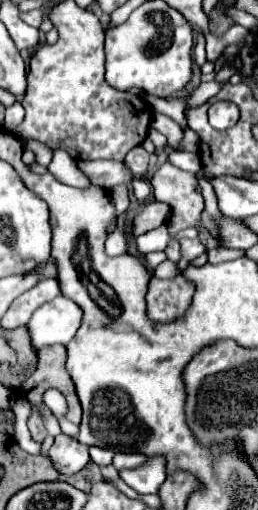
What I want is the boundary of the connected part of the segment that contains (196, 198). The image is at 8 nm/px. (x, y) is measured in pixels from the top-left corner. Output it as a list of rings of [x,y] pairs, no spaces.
[[[164,163],[164,165],[154,173],[154,177],[152,177],[152,189],[154,189],[156,201],[168,203],[168,205],[174,209],[173,217],[168,223],[170,243],[168,243],[168,247],[164,249],[164,253],[166,253],[166,257],[168,257],[170,261],[178,261],[178,259],[180,259],[180,245],[178,245],[178,241],[176,241],[176,234],[178,231],[189,227],[196,227],[199,230],[199,240],[207,251],[217,247],[213,237],[205,229],[200,227],[201,213],[204,211],[204,197],[202,197],[202,191],[200,191],[200,185],[198,185],[196,175],[192,175],[192,173],[188,173],[188,171],[182,171],[182,169],[176,169],[176,167],[172,167],[170,163]]]

